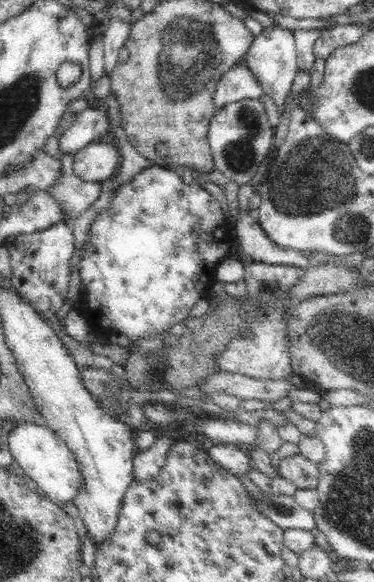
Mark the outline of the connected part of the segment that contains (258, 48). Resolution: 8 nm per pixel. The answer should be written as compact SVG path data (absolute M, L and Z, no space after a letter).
M280 27L265 28L251 44L245 58L245 65L255 75L262 91L268 94L277 105L281 116L285 112L285 104L291 90L295 74L297 74L297 52L293 32Z

